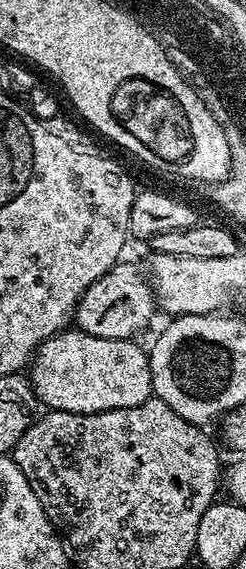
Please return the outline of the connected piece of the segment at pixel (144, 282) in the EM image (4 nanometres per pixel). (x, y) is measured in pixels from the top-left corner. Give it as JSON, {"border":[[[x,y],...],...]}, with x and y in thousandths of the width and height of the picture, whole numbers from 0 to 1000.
{"border":[[[488,459],[423,487],[407,487],[333,517],[293,555],[313,580],[374,592],[545,596],[610,568],[634,548],[634,527],[614,492],[545,462]]]}

